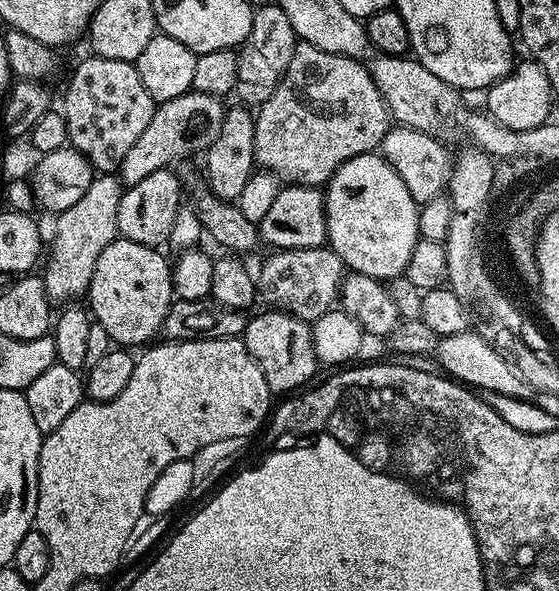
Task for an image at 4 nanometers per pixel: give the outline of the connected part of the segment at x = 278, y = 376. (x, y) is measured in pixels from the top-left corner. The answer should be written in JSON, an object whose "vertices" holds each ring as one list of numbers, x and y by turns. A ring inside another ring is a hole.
{"vertices":[[264,311,268,312,260,312,256,317,253,315,249,319,242,337,244,345,250,358,258,362,258,370,262,370,262,378,266,378,266,386,272,393,295,393,313,379,311,376,315,374,316,368,318,369,312,341,312,325,309,321,292,316,289,312]]}

